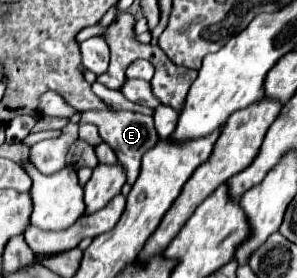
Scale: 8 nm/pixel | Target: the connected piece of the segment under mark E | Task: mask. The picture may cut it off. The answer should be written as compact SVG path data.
M88 111L80 115L80 123L94 123L100 129L100 137L104 143L108 143L114 153L118 155L118 161L124 165L128 183L134 183L138 173L140 173L140 161L142 155L146 151L150 151L150 147L154 147L160 137L154 129L154 121L150 115L142 115L142 113L134 113L134 111Z

